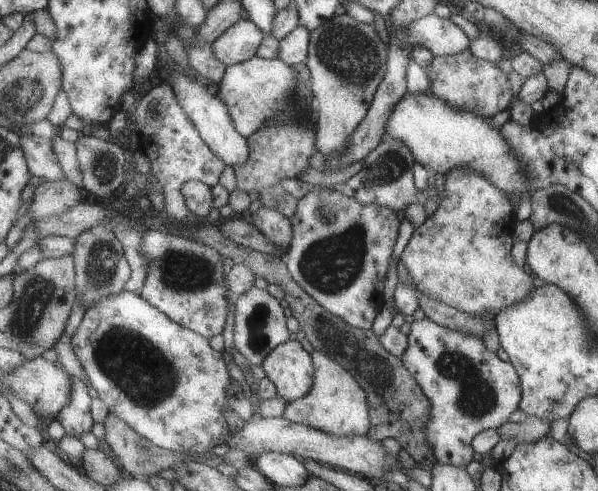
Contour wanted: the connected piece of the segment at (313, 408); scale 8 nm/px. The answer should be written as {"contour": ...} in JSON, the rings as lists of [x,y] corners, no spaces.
{"contour":[[[320,350],[311,352],[315,366],[313,390],[304,398],[287,406],[284,417],[292,422],[324,430],[337,436],[367,436],[370,433],[370,404],[366,390],[354,378],[354,374],[342,364],[340,357],[332,357]]]}

